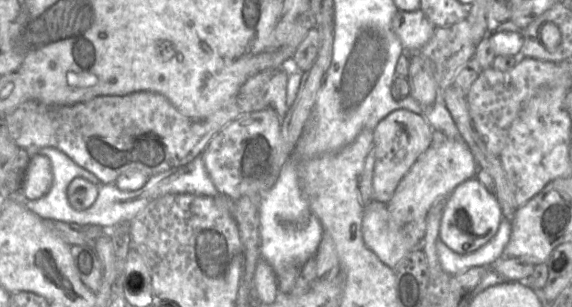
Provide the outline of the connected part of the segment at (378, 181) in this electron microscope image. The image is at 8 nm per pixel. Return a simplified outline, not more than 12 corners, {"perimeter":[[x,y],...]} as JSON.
{"perimeter":[[397,109],[373,130],[373,201],[386,205],[432,146],[424,116]]}

